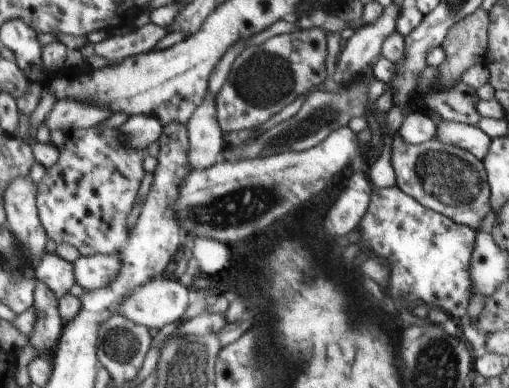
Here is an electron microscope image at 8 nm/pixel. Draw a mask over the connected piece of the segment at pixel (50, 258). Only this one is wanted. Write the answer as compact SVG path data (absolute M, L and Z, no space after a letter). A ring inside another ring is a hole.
M46 253L42 262L35 270L35 274L40 281L49 284L53 288L59 300L70 292L70 288L77 284L74 262L64 260L62 256L55 253Z

